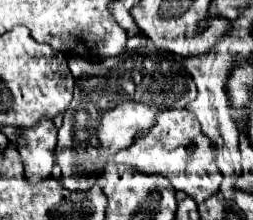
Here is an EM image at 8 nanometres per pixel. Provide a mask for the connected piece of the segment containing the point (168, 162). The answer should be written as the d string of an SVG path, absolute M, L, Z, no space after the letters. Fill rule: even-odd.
M163 111L157 115L157 121L153 125L153 129L149 133L141 133L135 143L117 153L115 161L125 161L127 165L139 169L141 173L159 173L163 177L167 177L173 185L173 189L177 191L185 191L185 193L193 193L191 197L197 203L203 203L207 197L211 197L213 193L219 191L221 185L221 171L215 165L215 155L211 149L211 141L201 133L199 121L195 119L195 115L191 111ZM193 143L195 151L189 157L185 153L185 147Z

